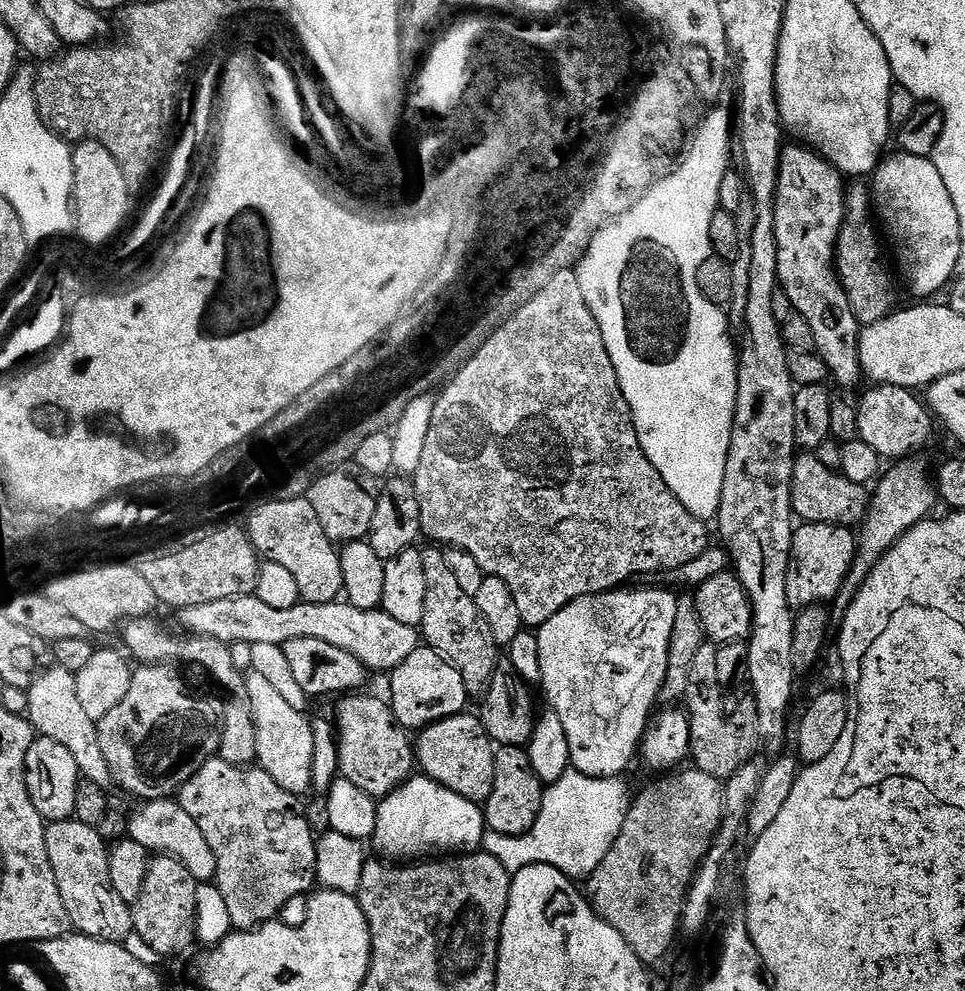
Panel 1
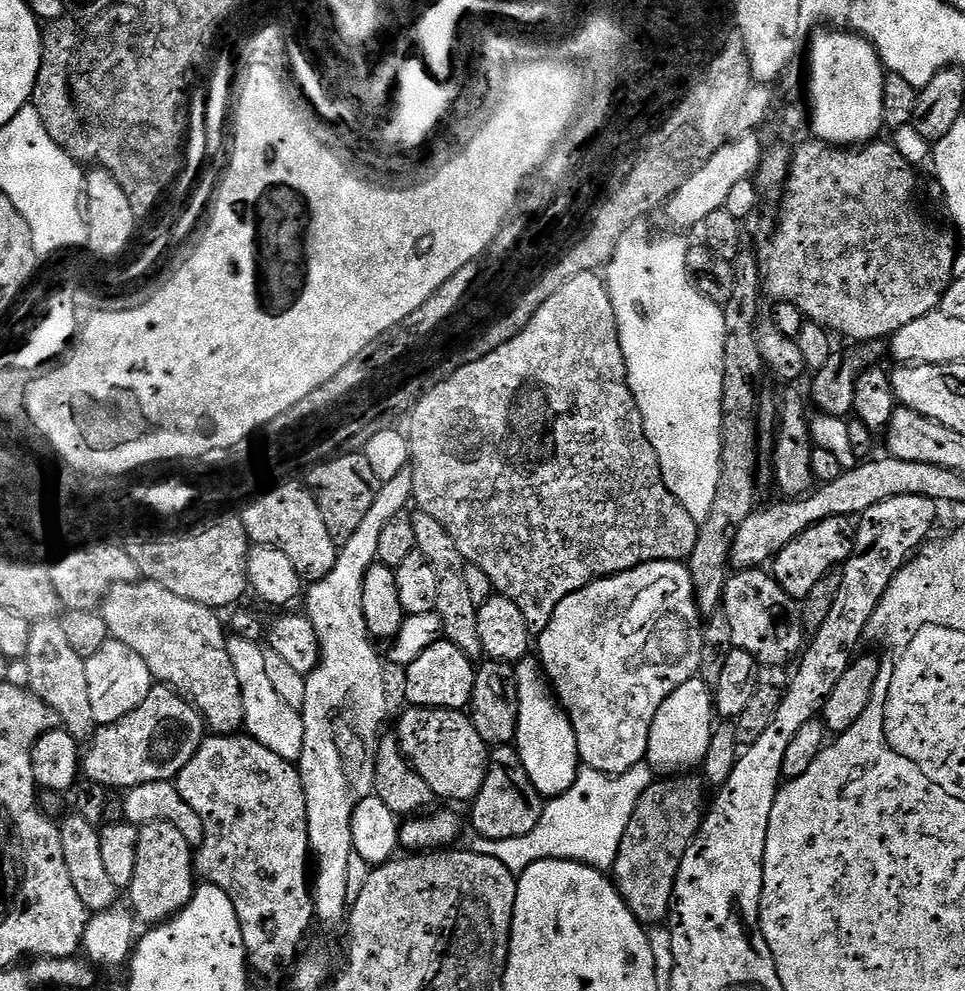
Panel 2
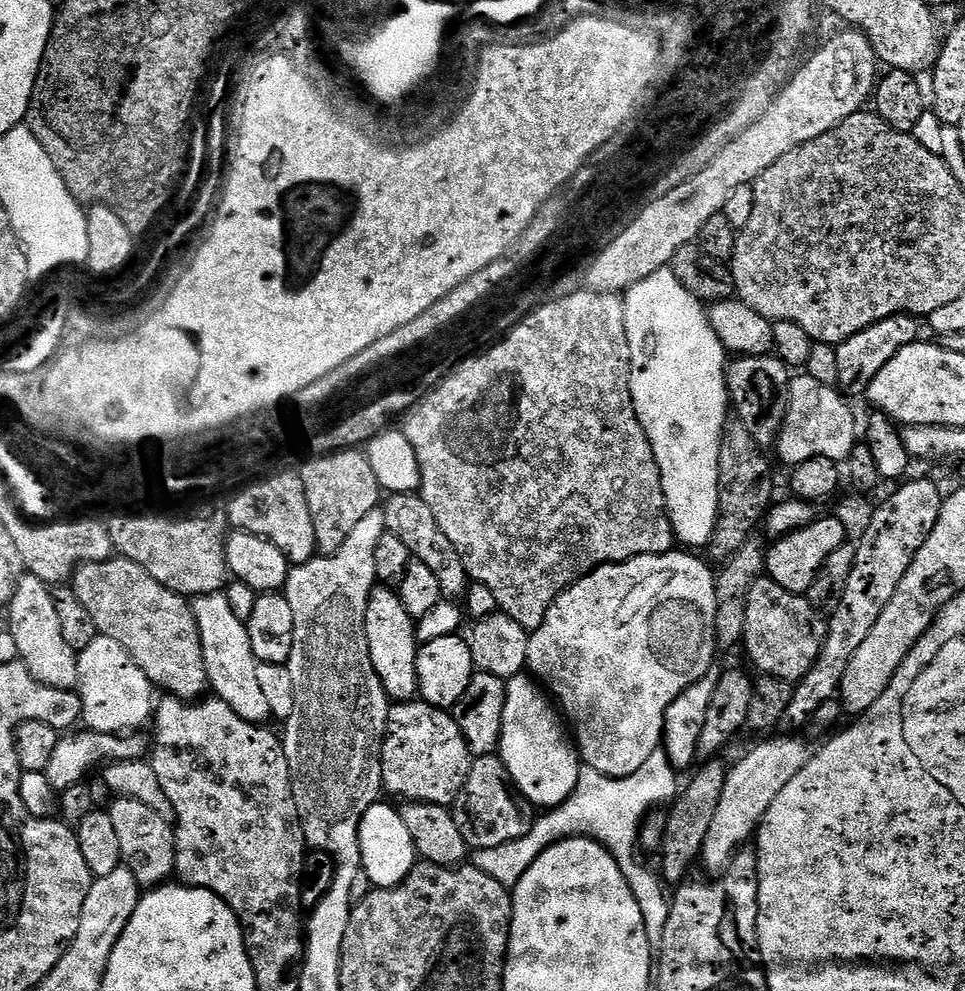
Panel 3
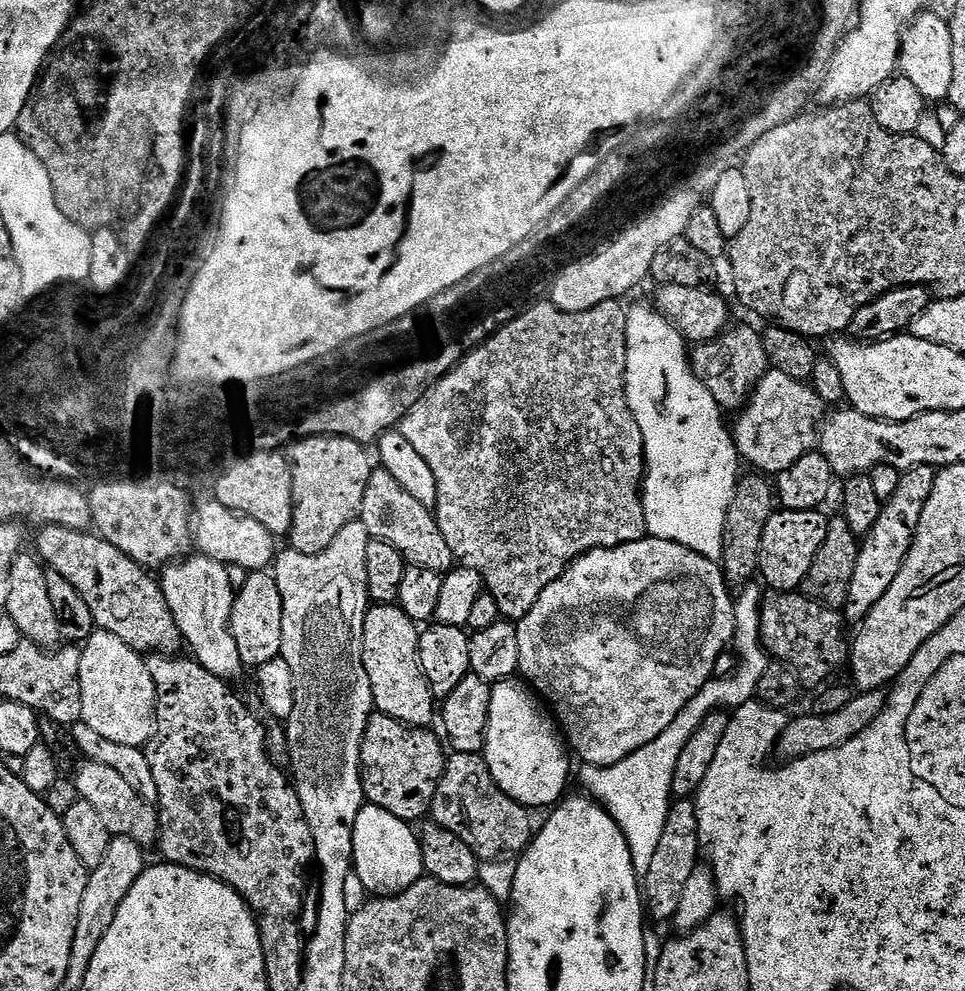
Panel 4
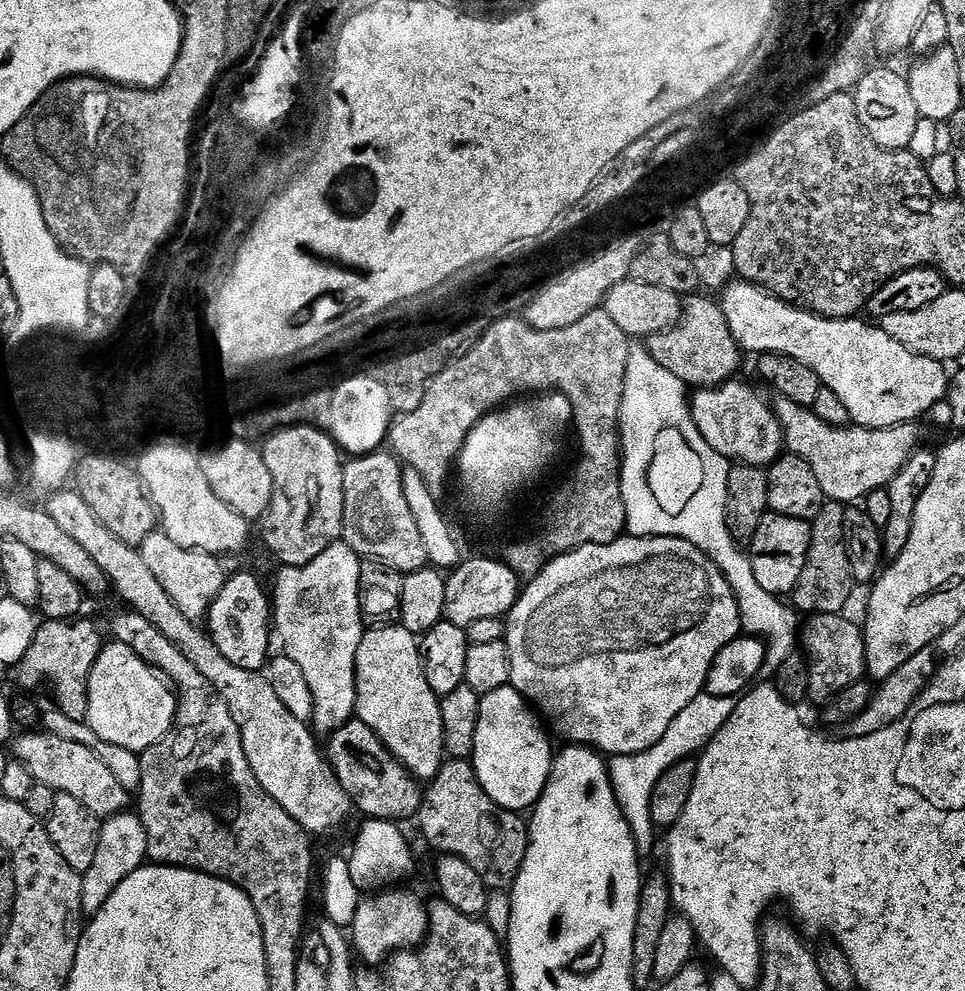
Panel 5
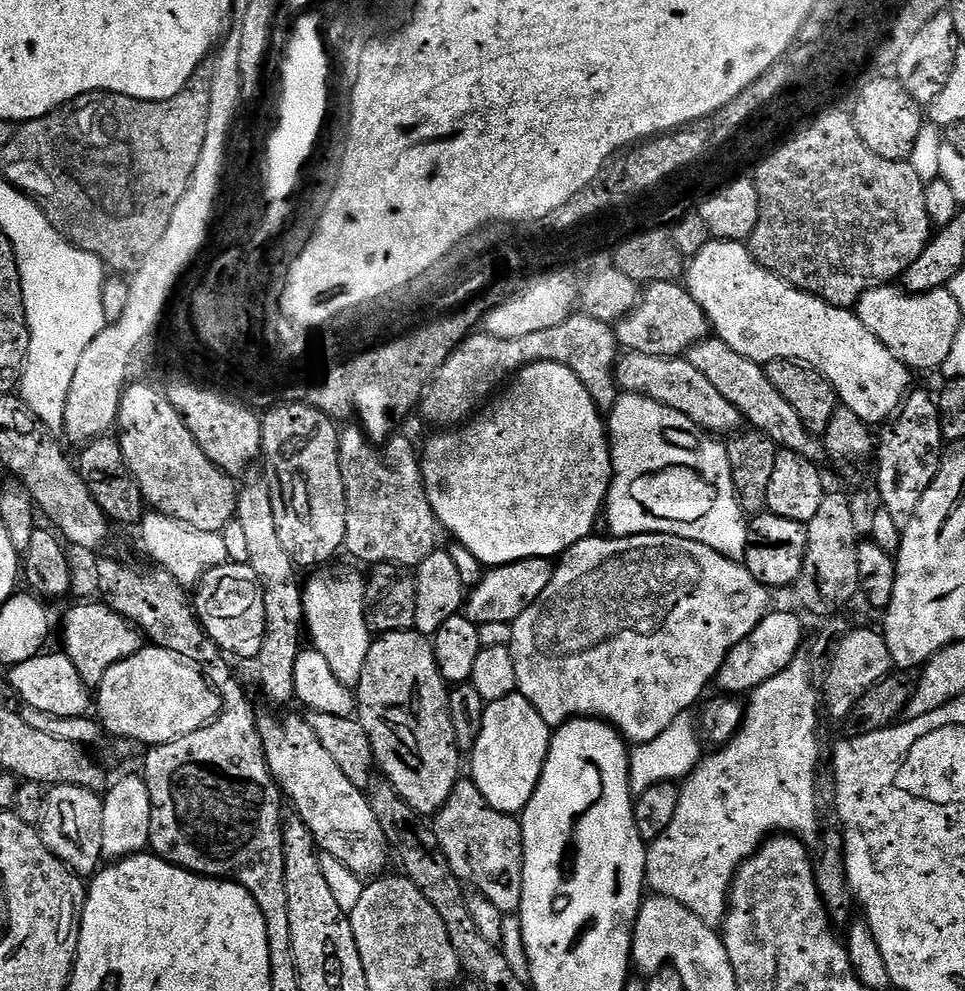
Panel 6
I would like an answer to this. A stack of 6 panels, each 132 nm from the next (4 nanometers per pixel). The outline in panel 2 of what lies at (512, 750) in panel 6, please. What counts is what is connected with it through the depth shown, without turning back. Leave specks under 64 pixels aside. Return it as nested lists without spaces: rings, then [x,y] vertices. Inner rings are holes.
[[[525,658],[515,661],[516,674],[516,738],[514,747],[520,756],[522,766],[541,797],[551,798],[561,796],[576,780],[576,774],[582,767],[578,754],[578,742],[568,721],[568,716],[562,711],[559,703],[554,699],[554,693],[545,677],[543,668],[535,659]]]

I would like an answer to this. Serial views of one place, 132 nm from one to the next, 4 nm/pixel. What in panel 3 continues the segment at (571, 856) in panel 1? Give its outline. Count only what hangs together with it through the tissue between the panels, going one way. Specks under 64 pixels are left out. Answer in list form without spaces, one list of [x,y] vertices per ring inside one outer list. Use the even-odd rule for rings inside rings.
[[[657,750],[654,754],[650,754],[650,758],[646,758],[642,770],[634,770],[634,774],[629,776],[603,776],[598,770],[587,766],[581,767],[575,790],[557,808],[549,808],[543,814],[537,815],[533,819],[530,830],[526,834],[522,834],[522,838],[518,838],[514,842],[506,842],[497,848],[475,849],[471,853],[470,863],[472,867],[490,874],[490,878],[498,878],[498,882],[502,882],[502,886],[511,890],[516,887],[517,882],[522,878],[522,874],[526,874],[526,870],[530,870],[532,863],[557,840],[563,840],[569,836],[586,836],[590,840],[596,840],[618,862],[634,898],[638,898],[638,907],[642,910],[642,922],[646,922],[646,938],[654,946],[659,946],[662,942],[662,930],[666,930],[670,896],[669,893],[664,893],[666,888],[661,877],[655,871],[652,873],[640,861],[642,852],[638,845],[640,843],[640,829],[649,813],[659,809],[662,806],[660,804],[665,801],[666,804],[677,795],[676,777],[678,777],[678,772],[669,763],[664,750]]]

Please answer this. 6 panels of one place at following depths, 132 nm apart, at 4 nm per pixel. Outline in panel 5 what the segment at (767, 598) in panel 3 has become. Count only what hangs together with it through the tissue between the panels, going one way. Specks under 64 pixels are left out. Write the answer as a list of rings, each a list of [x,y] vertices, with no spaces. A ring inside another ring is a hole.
[[[813,615],[802,632],[802,648],[811,661],[808,674],[808,696],[811,699],[827,701],[829,696],[859,683],[868,671],[868,650],[859,623],[847,620],[847,615]]]

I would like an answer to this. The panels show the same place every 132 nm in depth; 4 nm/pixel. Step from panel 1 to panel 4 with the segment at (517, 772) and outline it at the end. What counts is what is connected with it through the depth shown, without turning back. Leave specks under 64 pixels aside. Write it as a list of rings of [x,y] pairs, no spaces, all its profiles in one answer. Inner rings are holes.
[[[452,752],[445,759],[444,773],[432,799],[430,816],[435,824],[444,827],[446,831],[456,835],[469,846],[480,862],[515,857],[517,854],[523,853],[524,849],[532,843],[534,835],[534,824],[532,828],[532,820],[528,817],[531,816],[529,809],[502,791],[498,782],[494,782],[494,774],[490,774],[490,766],[484,760],[483,755],[478,752],[474,754]]]

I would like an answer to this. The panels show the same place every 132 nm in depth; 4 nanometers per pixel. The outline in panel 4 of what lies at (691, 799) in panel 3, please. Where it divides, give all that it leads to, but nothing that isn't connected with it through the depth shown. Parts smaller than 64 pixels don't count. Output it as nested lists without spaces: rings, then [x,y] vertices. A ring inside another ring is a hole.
[[[676,800],[667,814],[666,827],[654,854],[653,864],[642,877],[642,894],[647,915],[658,922],[671,921],[678,910],[688,879],[699,867],[702,858],[696,805],[692,800]]]

